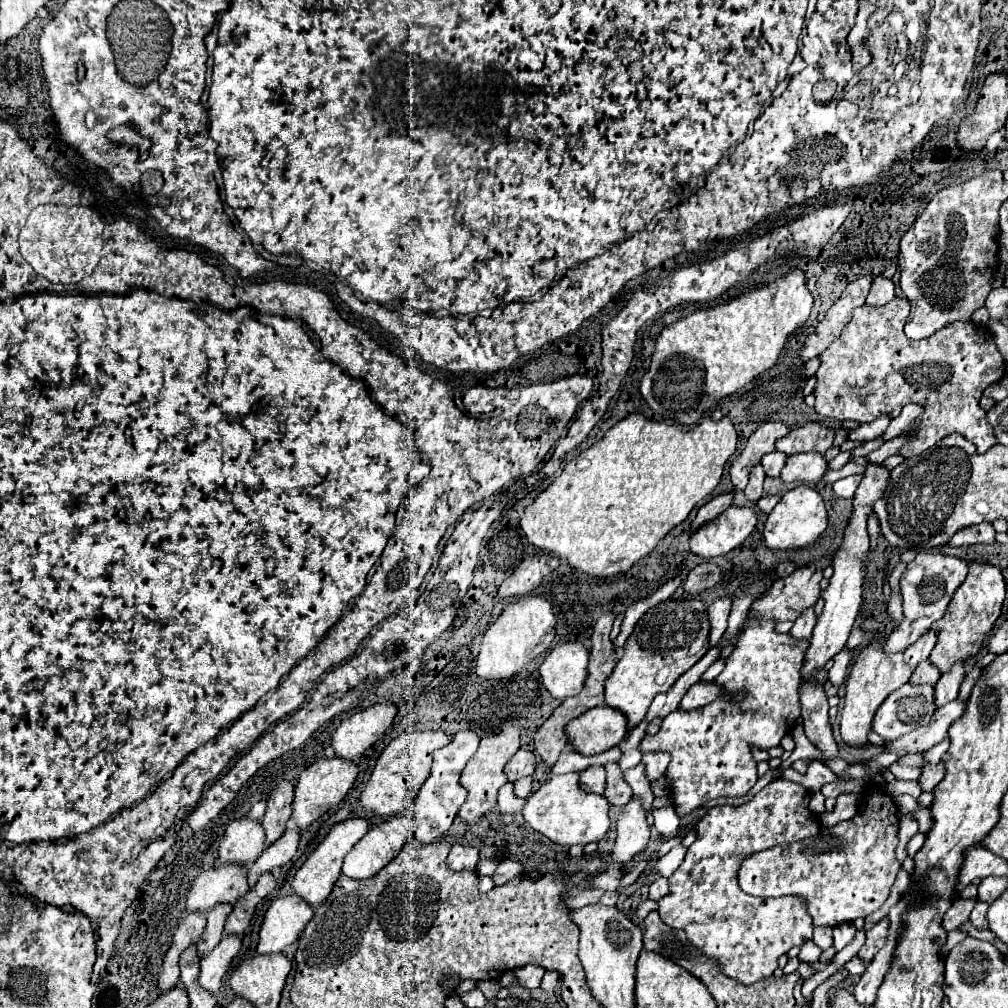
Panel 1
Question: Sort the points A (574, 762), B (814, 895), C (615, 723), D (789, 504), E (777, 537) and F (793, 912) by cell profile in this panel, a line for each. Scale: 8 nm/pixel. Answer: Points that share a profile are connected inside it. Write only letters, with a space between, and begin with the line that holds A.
A
B
C
D E
F

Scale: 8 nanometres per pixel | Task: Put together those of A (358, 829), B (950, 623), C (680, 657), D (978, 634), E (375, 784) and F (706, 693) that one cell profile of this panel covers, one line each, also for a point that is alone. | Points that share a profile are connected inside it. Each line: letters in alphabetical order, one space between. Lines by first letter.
A
B D
C
E
F

